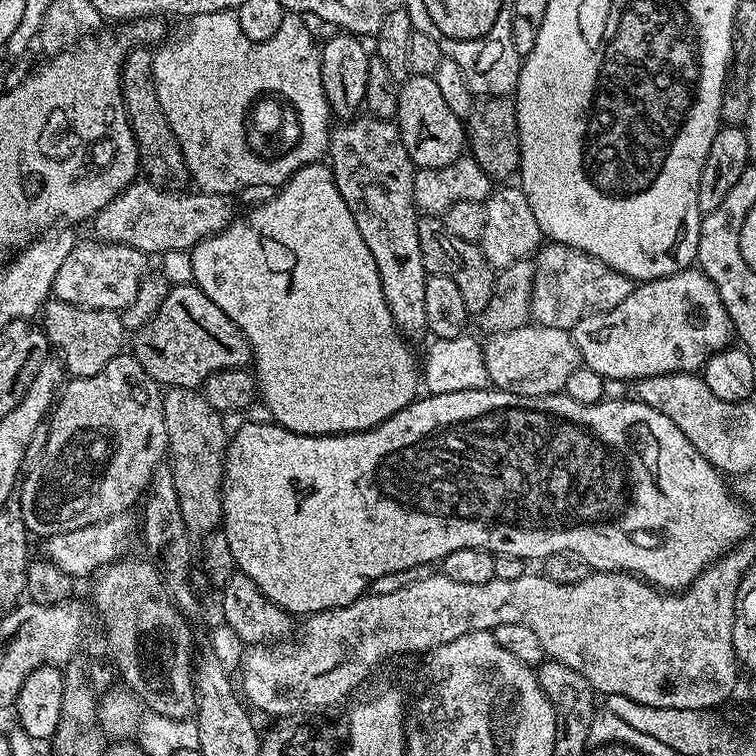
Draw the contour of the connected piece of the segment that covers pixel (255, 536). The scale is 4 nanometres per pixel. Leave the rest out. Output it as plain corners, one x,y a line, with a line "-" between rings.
488,388
459,390
458,393
438,394
437,396
428,394
424,398
425,400
423,398
413,400
411,404
406,405
402,410
398,410
398,414
386,418
378,426
367,428
361,432
343,432
341,436
307,436
306,434
286,430
282,425
275,422
267,422
268,424
248,424
248,422
244,422
241,423
238,431
231,433
228,441
228,452
224,455
224,519
222,521
222,530
230,542
230,554
234,554
236,568
241,572
245,572
260,587
265,598
272,600
278,607
285,608
285,610
293,614
299,614
299,612
304,612
303,614
325,612
331,608
346,606
350,602
354,602
359,596
365,595
373,584
387,578
394,571
406,571
411,568
423,569
427,566
426,564
432,564
435,560
436,563
442,562
446,558
446,554
454,554
454,550
462,550
463,548
485,548
487,552
496,556
513,555
514,558
520,558
525,562
531,562
531,560
542,562
550,554
573,552
582,558
582,562
588,564
589,569
598,572
630,572
634,576
647,580
653,588
666,592
678,592
689,588
724,553
737,547
741,542
747,541
749,539
748,535
752,532
753,513
733,489
731,492
724,485
725,477
722,473
706,458
702,458
702,454
698,454
698,450
694,450
690,438
686,438
686,434
682,434
682,430
678,430
678,426
674,426
674,422
670,422
670,418
666,418
666,414
646,406
641,400
635,398
629,398
629,400
605,398
599,400
597,404
583,404
582,402
574,402
574,398
563,394
555,396
519,396
518,394
489,390

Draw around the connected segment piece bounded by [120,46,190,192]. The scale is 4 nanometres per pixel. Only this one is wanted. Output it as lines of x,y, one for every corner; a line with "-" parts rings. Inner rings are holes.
137,46
129,50
124,65
120,68
120,89
128,121
138,146
143,179
164,192
179,192
187,185
184,183
189,183
190,177
182,154
182,146
178,146
178,138
174,138
174,130
170,130
166,114
162,114
162,102
158,102
158,90
154,86
152,69
153,55
153,49
148,46

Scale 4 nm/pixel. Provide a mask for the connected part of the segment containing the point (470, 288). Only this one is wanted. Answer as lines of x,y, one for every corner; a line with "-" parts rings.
436,218
420,220
418,238
422,246
422,262
428,275
445,276
453,280
462,293
462,302
466,302
466,310
469,314
479,314
482,310
486,310
490,302
490,294
494,294
497,269
488,261
479,243
451,236
444,229
443,223

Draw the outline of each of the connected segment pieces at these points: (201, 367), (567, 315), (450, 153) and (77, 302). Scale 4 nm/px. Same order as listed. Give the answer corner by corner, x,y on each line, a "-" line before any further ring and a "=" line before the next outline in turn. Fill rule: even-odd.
195,283
169,287
154,316
134,332
130,352
150,378
168,388
199,389
219,371
247,369
253,363
252,348
242,330
=
545,243
535,253
534,263
533,294
529,310
531,319
542,326
570,330
583,316
589,316
592,312
609,312
614,310
614,306
618,306
618,302
626,302
634,287
634,282
629,276
623,276
618,270
606,266
606,262
602,262
597,256
591,256
565,244
=
413,76
399,85
400,97
394,120
400,130
400,137
417,168
441,168
450,166
459,156
465,155
465,121
450,110
438,90
438,82
432,76
=
88,241
77,243
75,248
66,254
66,262
54,278
52,296
62,302
70,302
79,308
97,308
119,313
128,308
138,294
138,288
146,279
144,273
145,253
134,250
134,246

